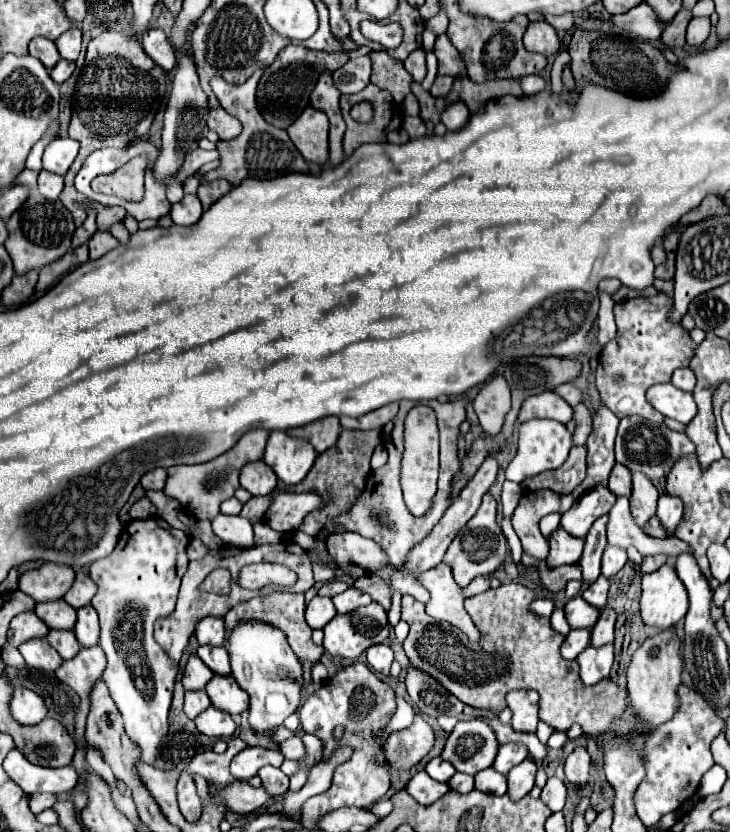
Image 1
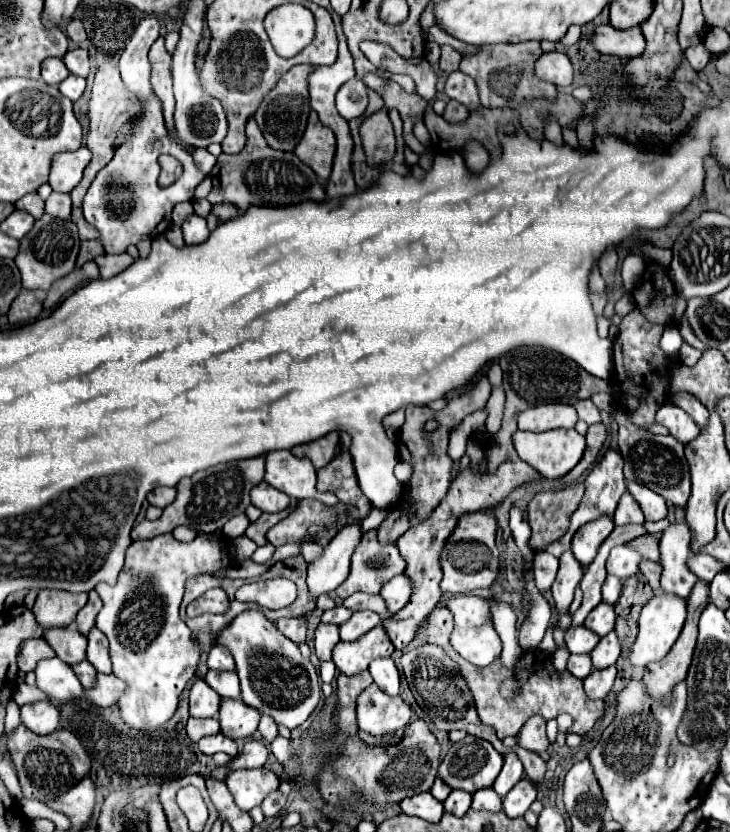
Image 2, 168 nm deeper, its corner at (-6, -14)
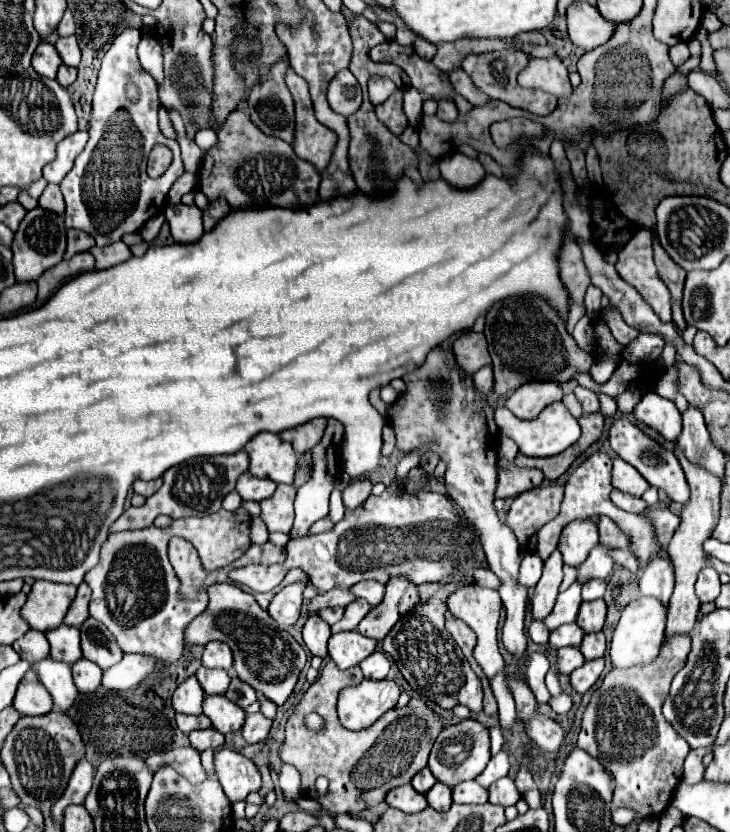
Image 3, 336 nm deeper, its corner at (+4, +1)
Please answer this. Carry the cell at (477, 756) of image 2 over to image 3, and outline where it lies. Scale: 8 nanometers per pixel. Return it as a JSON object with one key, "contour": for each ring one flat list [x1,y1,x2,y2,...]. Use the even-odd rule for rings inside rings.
{"contour":[[468,718,468,720,462,720,458,724,452,724,452,726,446,726,434,746,432,746,432,752,430,752,430,760,428,760,428,768,434,772,436,780,442,782,442,784,448,784,448,786,456,786,464,780,472,780,476,776,482,774,482,770,486,768,490,760,490,738,488,738,488,730]]}

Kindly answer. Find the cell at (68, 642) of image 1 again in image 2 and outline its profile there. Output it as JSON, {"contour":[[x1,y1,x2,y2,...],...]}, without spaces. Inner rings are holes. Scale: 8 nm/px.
{"contour":[[82,661,82,663,78,663,78,665,72,667,72,669,74,669,74,673,78,675,78,679,80,679,80,683,82,683,84,689,96,685,96,669,94,669,88,661]]}

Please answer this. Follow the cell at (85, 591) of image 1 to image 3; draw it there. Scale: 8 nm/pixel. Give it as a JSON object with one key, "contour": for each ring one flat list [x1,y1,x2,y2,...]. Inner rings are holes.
{"contour":[[82,582,78,586,78,594,76,594,74,602,70,604,70,608,64,616,64,624,80,626,88,618,88,602,90,602,90,586,86,582]]}

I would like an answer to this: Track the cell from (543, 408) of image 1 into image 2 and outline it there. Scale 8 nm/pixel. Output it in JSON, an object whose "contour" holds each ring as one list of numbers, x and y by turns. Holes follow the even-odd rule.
{"contour":[[540,405,522,411,518,417,520,431,550,431,550,429,572,429,576,425,576,409,572,405]]}

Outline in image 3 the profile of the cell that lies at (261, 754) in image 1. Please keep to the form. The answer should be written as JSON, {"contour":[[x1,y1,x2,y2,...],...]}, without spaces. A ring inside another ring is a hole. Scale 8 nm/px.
{"contour":[[220,748,214,752,214,774,218,782,222,784,226,796,230,802,246,800,250,792,260,790,262,776,256,768,256,764,246,758,244,754,230,750,230,748]]}

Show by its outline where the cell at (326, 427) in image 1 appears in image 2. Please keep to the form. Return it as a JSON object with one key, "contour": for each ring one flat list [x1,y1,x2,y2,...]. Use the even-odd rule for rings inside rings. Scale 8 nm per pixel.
{"contour":[[332,431,316,441,310,441,310,443,304,443,304,445,298,445,292,449,292,453,296,457,308,457,316,469,322,469,324,465,328,465,334,457,334,449,338,445,338,439,340,439,340,433,338,431]]}

